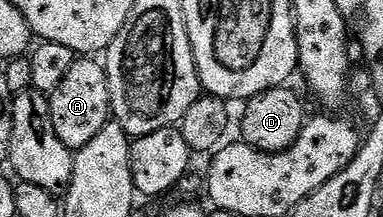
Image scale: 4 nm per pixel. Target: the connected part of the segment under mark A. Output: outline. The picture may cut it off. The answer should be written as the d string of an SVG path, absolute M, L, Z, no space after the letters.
M91 57L76 58L73 69L65 73L65 81L61 81L61 85L49 95L53 129L65 146L72 149L89 145L89 141L93 141L112 118L107 69L102 62L95 62L99 61Z

